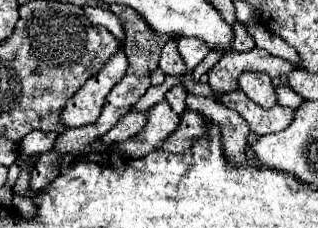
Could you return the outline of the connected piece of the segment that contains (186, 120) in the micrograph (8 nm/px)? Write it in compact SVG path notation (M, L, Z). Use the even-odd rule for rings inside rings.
M186 110L180 116L178 128L156 150L164 150L164 152L172 152L172 154L186 152L202 134L204 134L204 118L198 112Z

